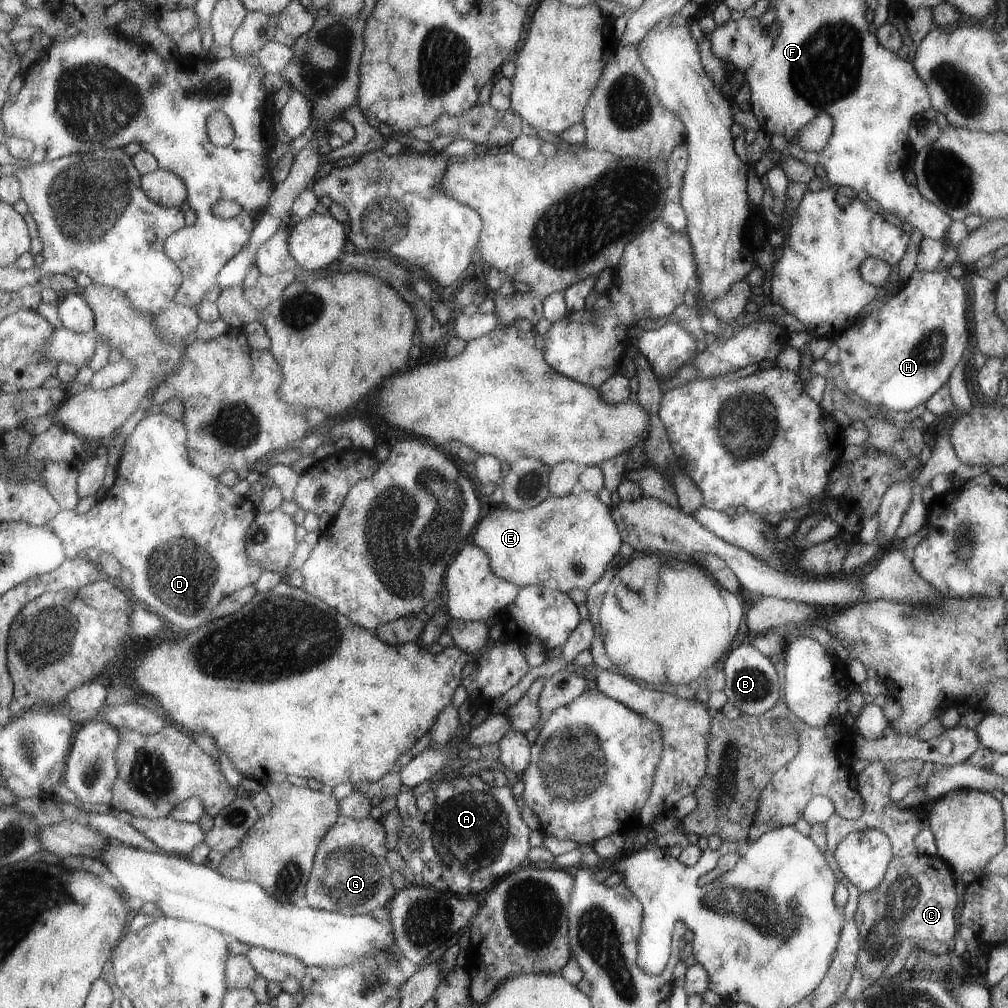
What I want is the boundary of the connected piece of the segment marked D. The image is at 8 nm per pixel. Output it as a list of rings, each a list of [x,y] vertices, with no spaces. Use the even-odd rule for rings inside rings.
[[[150,413],[141,419],[133,432],[126,437],[123,437],[117,444],[108,443],[109,454],[112,455],[115,463],[115,483],[104,497],[99,500],[96,505],[85,514],[75,514],[70,510],[62,510],[57,516],[54,516],[48,525],[53,529],[53,532],[60,536],[64,543],[66,558],[72,559],[80,552],[86,551],[88,548],[95,548],[99,552],[107,551],[114,554],[117,560],[121,561],[122,568],[129,570],[133,578],[129,583],[127,590],[130,592],[136,604],[143,604],[153,612],[162,616],[167,623],[171,623],[183,631],[195,631],[203,626],[212,618],[213,611],[219,607],[220,602],[239,589],[245,588],[250,584],[255,584],[261,574],[263,574],[264,567],[255,561],[248,553],[248,546],[246,544],[248,528],[252,526],[252,522],[256,519],[257,507],[253,504],[253,500],[245,495],[237,495],[229,485],[223,484],[219,477],[214,477],[205,469],[199,468],[190,458],[188,447],[188,430],[185,428],[184,422],[176,421],[167,413]]]

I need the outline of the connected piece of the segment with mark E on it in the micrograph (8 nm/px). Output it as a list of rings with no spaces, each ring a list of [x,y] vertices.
[[[577,490],[562,497],[550,494],[541,504],[524,511],[516,511],[503,504],[497,506],[477,524],[470,541],[489,553],[494,573],[503,580],[516,584],[520,589],[539,585],[568,593],[574,588],[588,591],[608,571],[624,539],[612,517],[611,506],[601,502],[597,493]]]

